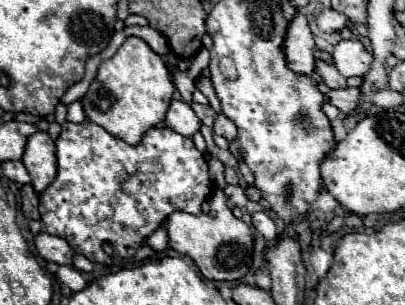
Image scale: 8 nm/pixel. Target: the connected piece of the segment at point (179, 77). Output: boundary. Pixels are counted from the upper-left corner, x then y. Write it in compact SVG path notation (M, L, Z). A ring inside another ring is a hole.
M172 71L172 77L174 77L174 83L176 83L176 89L180 91L182 95L182 101L186 103L192 103L192 93L196 91L196 85L194 81L184 73L184 71Z

